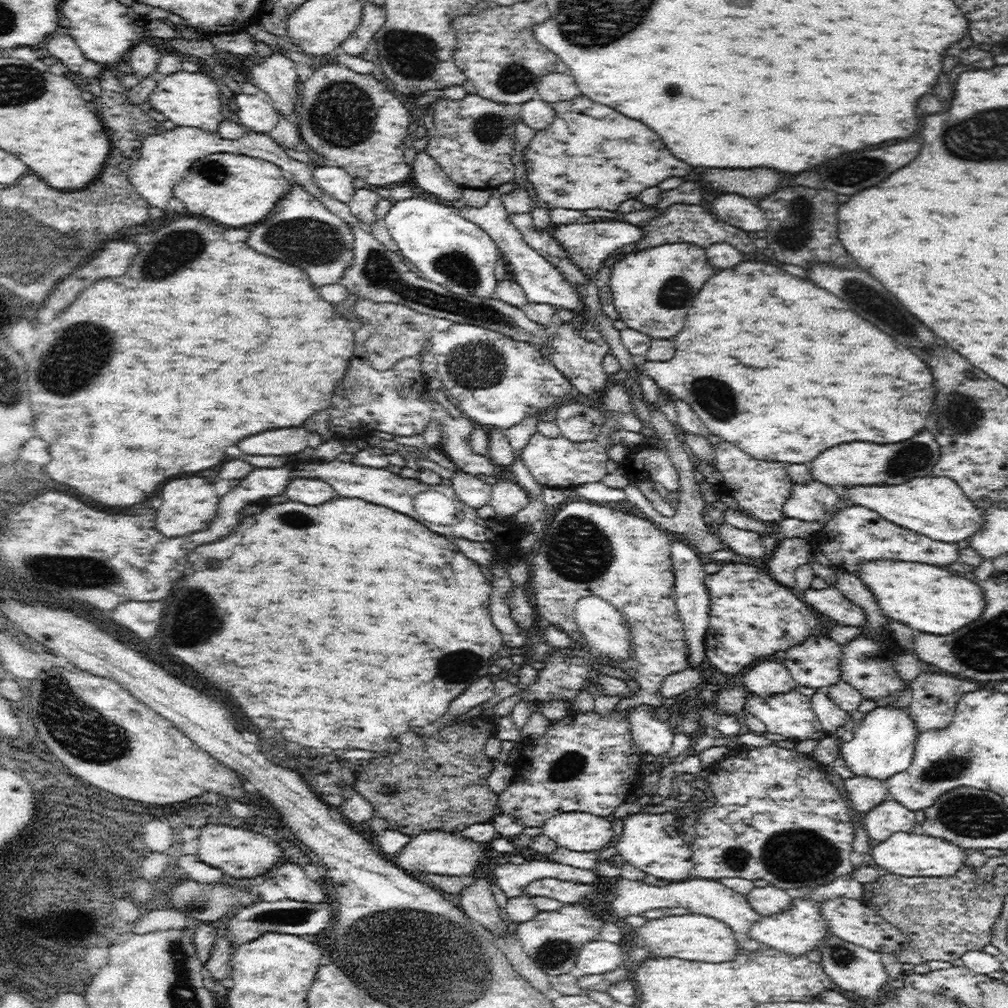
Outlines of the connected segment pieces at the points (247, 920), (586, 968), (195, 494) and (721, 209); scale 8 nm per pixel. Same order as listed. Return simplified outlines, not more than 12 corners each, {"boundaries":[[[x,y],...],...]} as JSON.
{"boundaries":[[[288,898],[238,909],[224,934],[235,950],[268,932],[328,926],[330,899]],[[598,938],[580,950],[576,966],[585,975],[618,968],[619,944]],[[208,478],[162,488],[156,526],[168,538],[200,532],[218,516]],[[726,193],[704,203],[720,220],[747,233],[768,226],[756,201]]]}

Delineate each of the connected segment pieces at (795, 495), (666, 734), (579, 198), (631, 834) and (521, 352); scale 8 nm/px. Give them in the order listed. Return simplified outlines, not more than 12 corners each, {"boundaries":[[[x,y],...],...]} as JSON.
{"boundaries":[[[816,480],[792,486],[784,516],[832,520],[839,490]],[[634,706],[628,717],[638,751],[661,757],[675,733],[654,706]],[[582,93],[524,150],[538,208],[602,208],[692,166]],[[674,812],[626,817],[618,854],[658,879],[693,877]],[[471,324],[432,333],[444,392],[506,430],[575,393],[550,356]]]}

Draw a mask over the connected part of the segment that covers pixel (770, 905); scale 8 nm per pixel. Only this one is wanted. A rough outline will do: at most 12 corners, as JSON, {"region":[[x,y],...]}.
{"region":[[772,885],[747,895],[761,916],[786,910],[795,893]]}

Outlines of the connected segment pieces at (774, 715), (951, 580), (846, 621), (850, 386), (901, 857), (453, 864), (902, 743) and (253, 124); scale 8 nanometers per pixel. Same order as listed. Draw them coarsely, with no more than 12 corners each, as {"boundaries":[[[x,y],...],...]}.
{"boundaries":[[[795,689],[766,698],[744,707],[767,732],[794,742],[828,735],[811,697]],[[861,561],[884,614],[930,634],[982,616],[976,582],[920,562]],[[835,586],[810,587],[801,597],[807,605],[857,627],[864,624],[862,608]],[[712,276],[635,373],[760,461],[920,434],[934,374],[810,280]],[[897,832],[872,849],[883,872],[946,877],[966,850],[944,838]],[[456,831],[413,836],[393,860],[410,874],[472,875],[489,844]],[[907,708],[863,714],[840,757],[856,776],[886,781],[911,765]],[[240,93],[234,101],[246,130],[267,134],[279,122],[263,95]]]}

